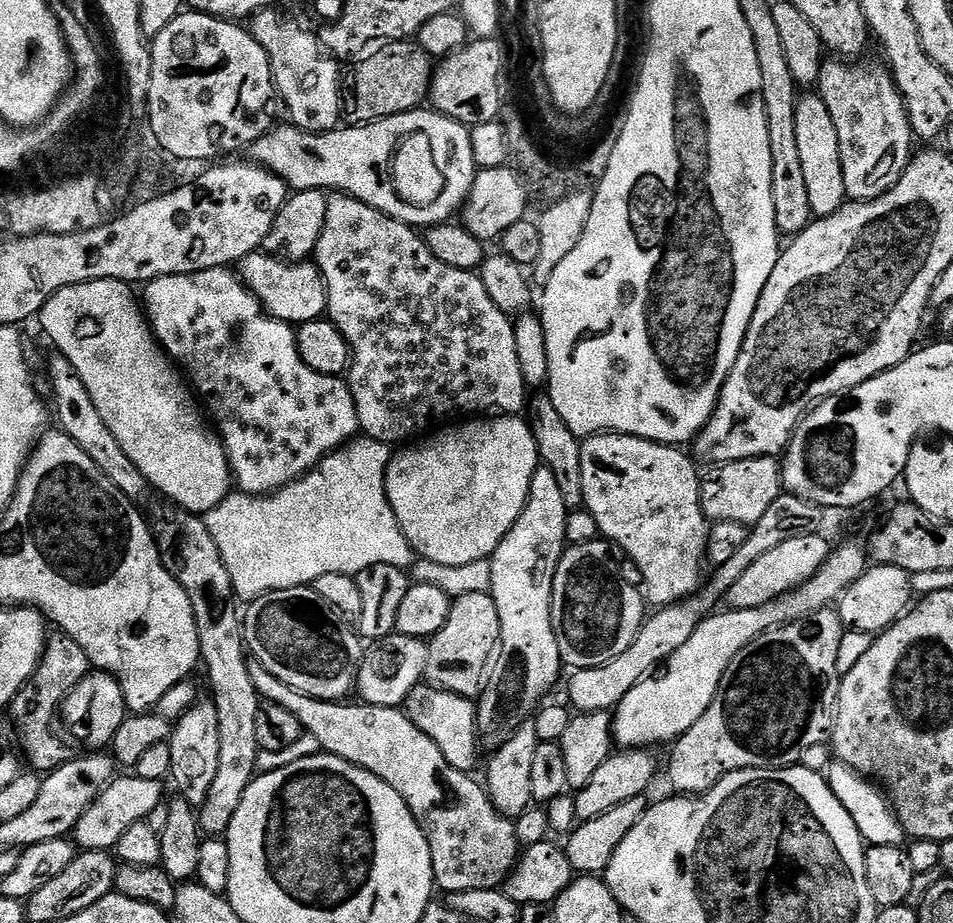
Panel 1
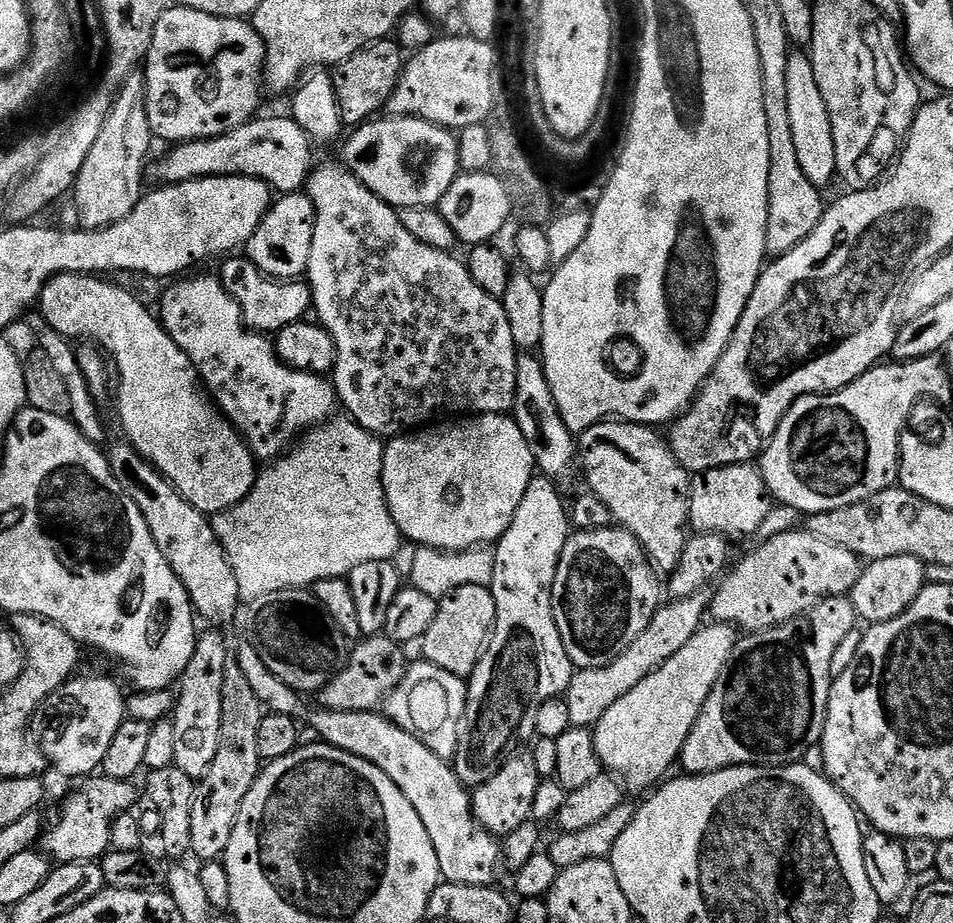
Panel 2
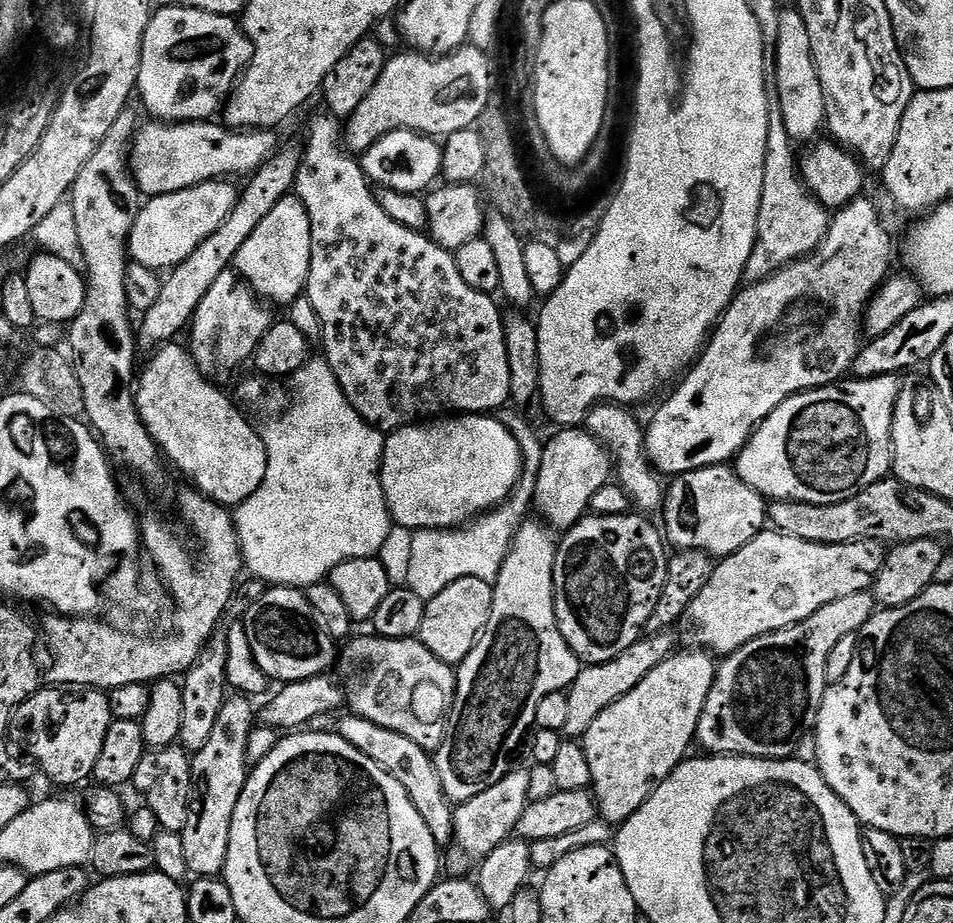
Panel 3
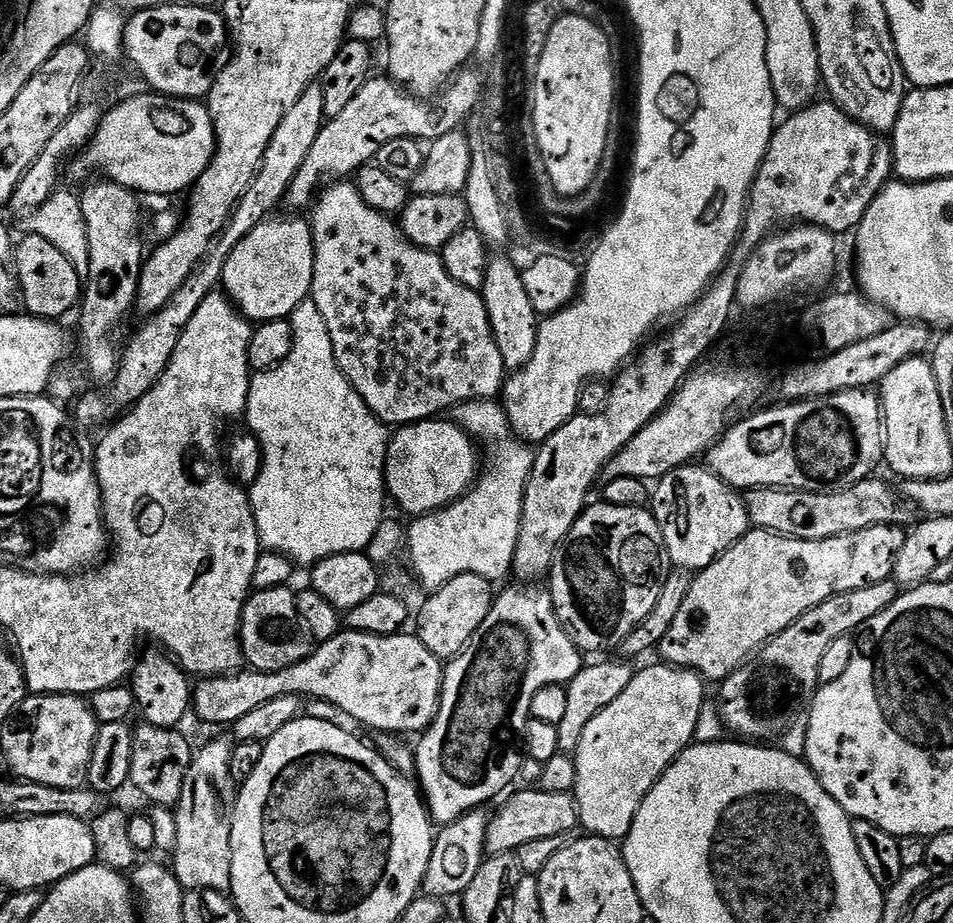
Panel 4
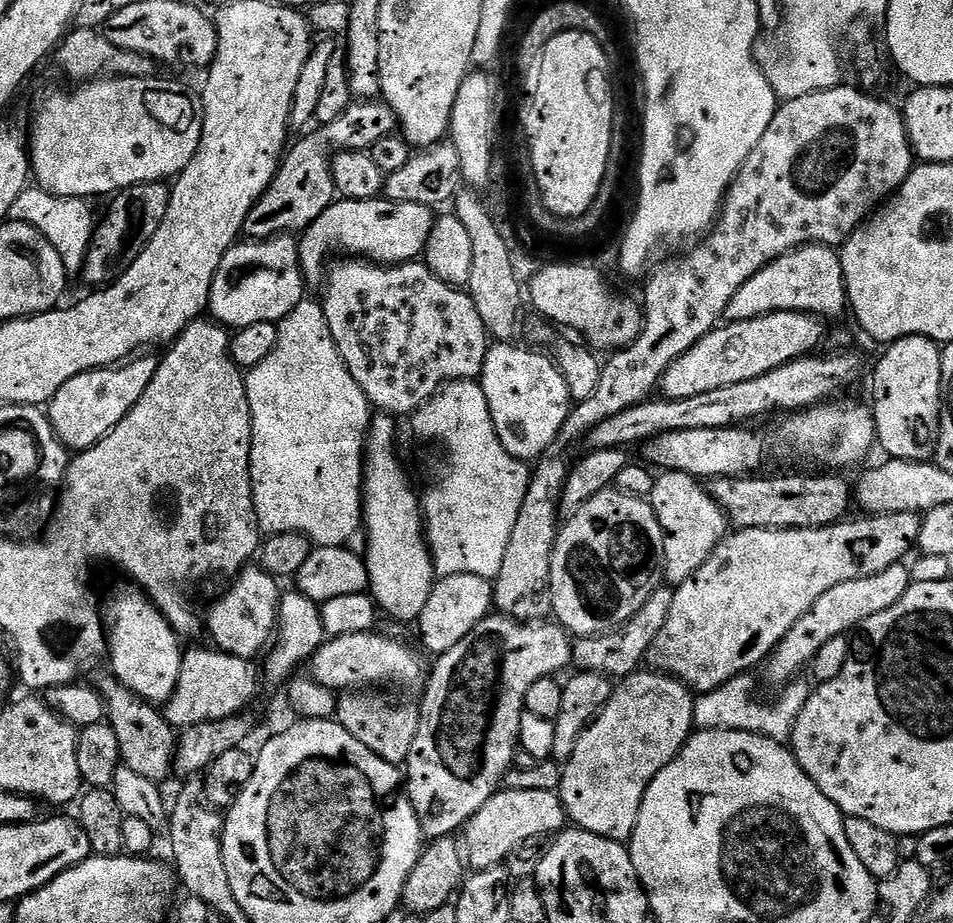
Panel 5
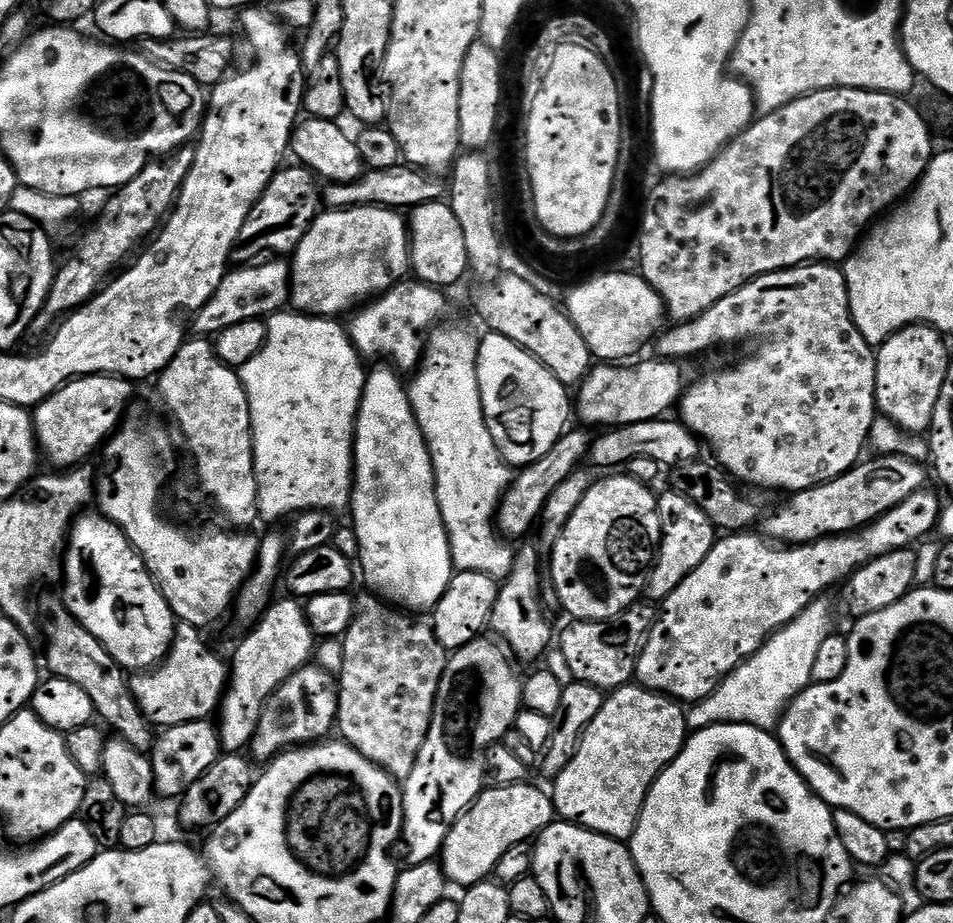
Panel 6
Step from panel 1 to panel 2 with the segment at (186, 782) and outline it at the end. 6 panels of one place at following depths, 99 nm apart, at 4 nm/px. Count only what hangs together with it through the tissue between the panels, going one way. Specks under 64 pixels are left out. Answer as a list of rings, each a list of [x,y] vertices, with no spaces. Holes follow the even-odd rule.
[[[208,628],[197,637],[194,654],[187,663],[186,670],[178,681],[178,689],[173,707],[174,726],[174,766],[188,777],[199,780],[210,768],[218,752],[218,738],[222,724],[222,687],[225,671],[229,666],[228,648],[221,632]]]

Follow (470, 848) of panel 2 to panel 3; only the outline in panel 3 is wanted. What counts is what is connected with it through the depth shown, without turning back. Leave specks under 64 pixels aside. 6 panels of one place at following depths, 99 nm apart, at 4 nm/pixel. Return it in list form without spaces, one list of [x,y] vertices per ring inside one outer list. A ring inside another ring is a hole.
[[[348,714],[348,717],[341,722],[338,734],[346,742],[350,742],[350,746],[354,746],[354,750],[362,750],[362,754],[366,754],[366,758],[378,762],[378,766],[382,766],[382,770],[386,770],[386,774],[390,774],[399,782],[402,790],[406,790],[410,802],[414,802],[418,814],[422,814],[422,822],[426,822],[430,834],[434,834],[437,845],[445,846],[444,844],[453,843],[452,813],[454,808],[447,794],[442,790],[436,761],[430,755],[429,749],[418,746],[418,742],[410,742],[410,738],[406,738],[402,734],[394,734],[394,730],[386,730],[355,714]]]

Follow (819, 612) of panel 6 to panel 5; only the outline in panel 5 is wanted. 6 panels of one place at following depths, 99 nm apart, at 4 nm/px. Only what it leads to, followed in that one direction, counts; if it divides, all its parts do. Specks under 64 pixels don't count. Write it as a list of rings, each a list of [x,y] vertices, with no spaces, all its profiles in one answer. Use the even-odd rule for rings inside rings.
[[[745,674],[734,677],[713,692],[703,693],[693,703],[692,722],[697,729],[713,732],[714,730],[730,730],[731,732],[749,732],[765,736],[771,740],[788,742],[792,739],[792,731],[798,722],[798,714],[802,714],[802,706],[812,696],[813,685],[793,682],[779,693],[780,696],[773,704],[759,704],[752,695],[756,692],[756,684],[751,675]]]

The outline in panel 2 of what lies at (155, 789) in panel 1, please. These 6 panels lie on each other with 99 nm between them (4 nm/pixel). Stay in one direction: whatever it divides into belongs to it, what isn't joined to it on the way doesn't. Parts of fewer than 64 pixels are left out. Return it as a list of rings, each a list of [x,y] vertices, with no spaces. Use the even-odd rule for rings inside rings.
[[[103,774],[85,779],[80,788],[60,808],[56,825],[42,836],[42,848],[53,861],[73,864],[79,860],[99,861],[109,851],[112,842],[112,823],[121,812],[135,809],[136,788],[132,780],[115,780]]]

